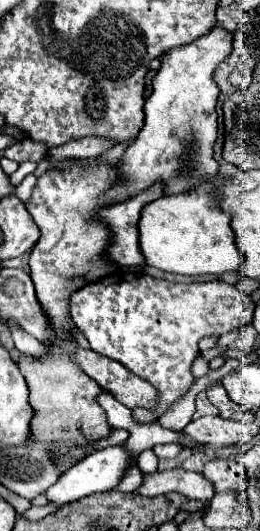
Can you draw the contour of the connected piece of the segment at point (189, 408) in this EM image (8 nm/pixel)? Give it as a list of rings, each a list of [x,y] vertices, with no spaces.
[[[227,359],[225,365],[217,370],[210,370],[202,378],[196,379],[191,389],[185,394],[185,397],[175,402],[169,411],[166,411],[159,419],[159,424],[164,429],[181,431],[192,420],[195,413],[195,396],[205,390],[209,385],[220,381],[225,375],[236,369],[241,362],[238,359]]]

